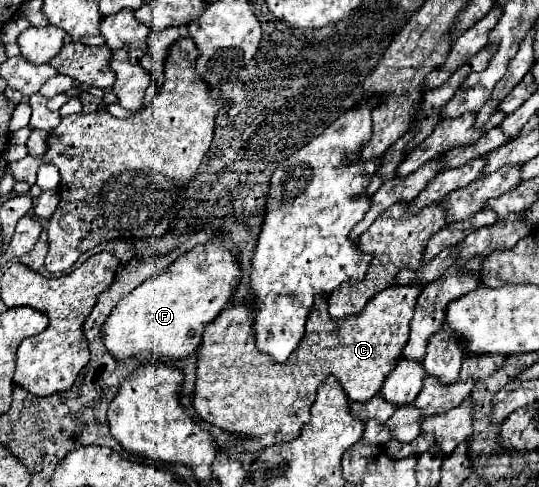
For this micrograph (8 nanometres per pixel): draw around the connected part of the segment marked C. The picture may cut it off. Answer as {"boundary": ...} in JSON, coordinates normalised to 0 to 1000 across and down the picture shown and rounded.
{"boundary":[[[777,583],[722,587],[718,595],[692,608],[666,645],[655,645],[633,657],[618,657],[610,649],[607,608],[592,608],[584,616],[581,645],[573,645],[570,678],[558,706],[525,747],[503,743],[499,727],[477,719],[469,678],[469,657],[473,657],[469,628],[466,624],[417,628],[410,645],[391,665],[380,669],[377,702],[369,710],[365,784],[362,784],[362,813],[358,813],[358,834],[365,850],[395,875],[417,879],[425,887],[447,887],[458,899],[451,908],[451,924],[477,928],[503,912],[525,912],[525,908],[547,903],[558,891],[558,879],[573,862],[573,838],[584,821],[588,797],[614,768],[625,772],[625,780],[649,823],[688,821],[692,809],[707,801],[714,776],[725,768],[725,760],[737,752],[744,735],[748,710],[755,706],[755,694],[759,694],[759,661],[766,657],[766,637],[770,637],[777,604],[781,604]]]}

